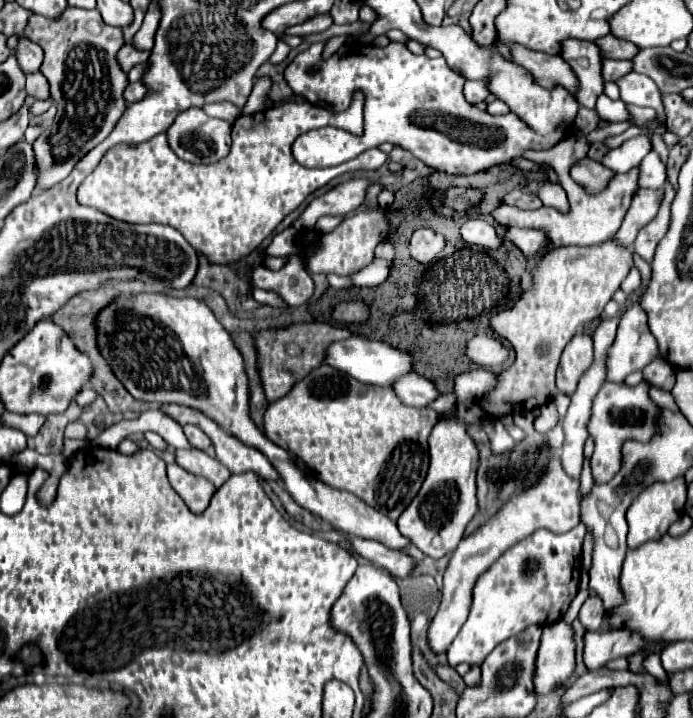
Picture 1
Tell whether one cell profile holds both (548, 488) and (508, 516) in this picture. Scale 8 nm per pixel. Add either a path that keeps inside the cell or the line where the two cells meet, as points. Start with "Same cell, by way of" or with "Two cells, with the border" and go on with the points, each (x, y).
Same cell, by way of (532, 498)

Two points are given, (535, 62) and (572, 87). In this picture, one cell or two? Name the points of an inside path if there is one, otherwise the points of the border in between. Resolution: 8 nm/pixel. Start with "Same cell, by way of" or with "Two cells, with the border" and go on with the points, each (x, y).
Same cell, by way of (554, 70)

